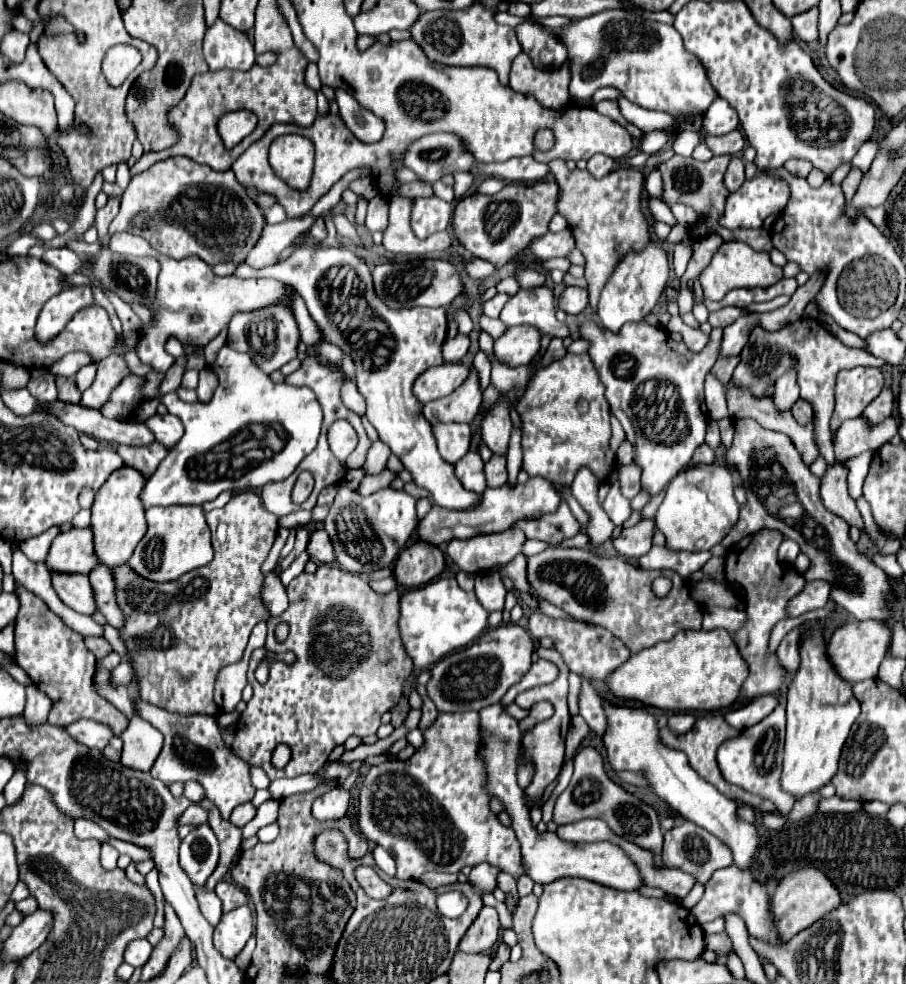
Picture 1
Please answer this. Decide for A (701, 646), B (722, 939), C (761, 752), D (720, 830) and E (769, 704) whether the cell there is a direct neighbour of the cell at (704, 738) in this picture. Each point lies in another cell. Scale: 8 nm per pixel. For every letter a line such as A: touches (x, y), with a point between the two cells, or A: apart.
A: touches (712, 712)
B: apart
C: touches (738, 785)
D: touches (695, 770)
E: touches (728, 723)

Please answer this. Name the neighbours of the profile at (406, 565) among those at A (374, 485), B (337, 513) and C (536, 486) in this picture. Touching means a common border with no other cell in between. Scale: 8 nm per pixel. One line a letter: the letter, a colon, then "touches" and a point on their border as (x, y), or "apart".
A: apart
B: touches (396, 557)
C: touches (431, 544)

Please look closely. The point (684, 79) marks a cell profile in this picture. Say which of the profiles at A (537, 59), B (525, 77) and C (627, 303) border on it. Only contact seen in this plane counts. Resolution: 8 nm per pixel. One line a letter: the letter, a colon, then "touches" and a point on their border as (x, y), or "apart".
A: touches (563, 44)
B: touches (570, 76)
C: apart

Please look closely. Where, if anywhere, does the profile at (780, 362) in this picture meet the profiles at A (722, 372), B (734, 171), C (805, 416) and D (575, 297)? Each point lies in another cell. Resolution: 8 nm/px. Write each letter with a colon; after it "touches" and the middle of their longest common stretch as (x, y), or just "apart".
A: touches (735, 366)
B: apart
C: touches (811, 407)
D: apart

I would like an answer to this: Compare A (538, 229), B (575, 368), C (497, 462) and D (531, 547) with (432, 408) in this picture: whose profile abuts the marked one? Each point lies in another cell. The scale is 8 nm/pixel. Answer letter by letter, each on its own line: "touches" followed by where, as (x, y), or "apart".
A: apart
B: apart
C: apart
D: apart

